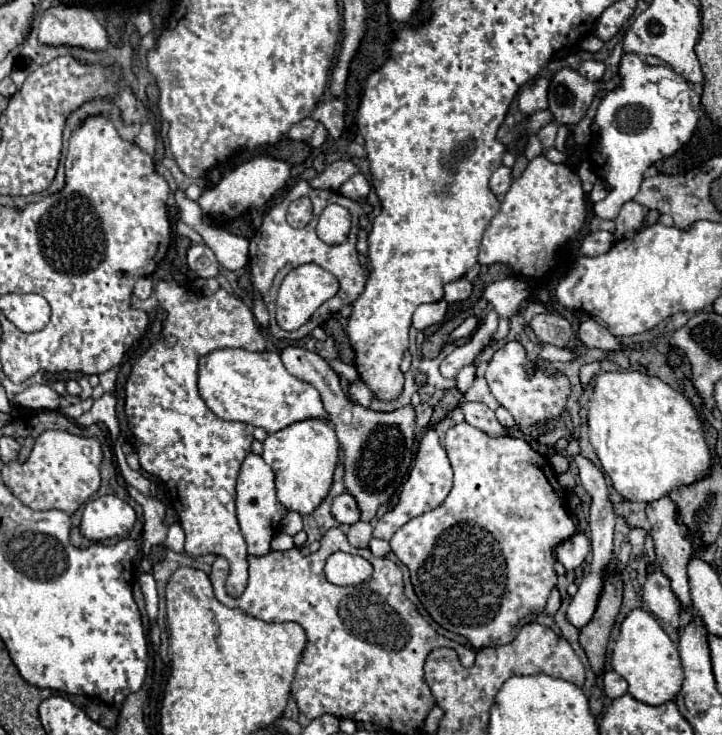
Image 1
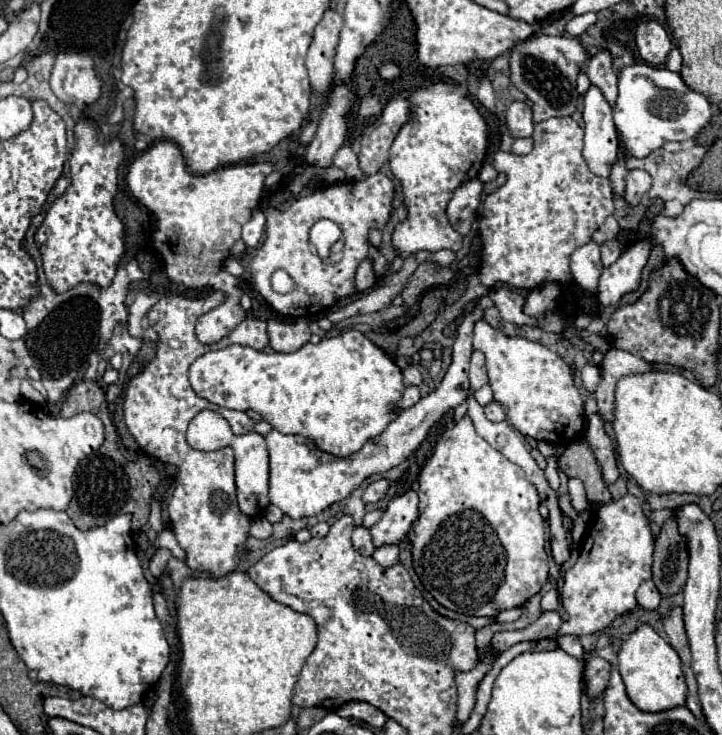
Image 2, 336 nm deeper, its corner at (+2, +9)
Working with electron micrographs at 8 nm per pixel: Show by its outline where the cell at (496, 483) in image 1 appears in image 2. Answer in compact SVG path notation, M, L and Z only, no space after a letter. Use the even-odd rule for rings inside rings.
M469 416L445 430L433 456L419 474L419 520L409 532L413 568L425 590L449 610L467 616L493 618L507 608L523 606L547 582L545 520L539 514L539 496L523 470L491 448L473 428Z

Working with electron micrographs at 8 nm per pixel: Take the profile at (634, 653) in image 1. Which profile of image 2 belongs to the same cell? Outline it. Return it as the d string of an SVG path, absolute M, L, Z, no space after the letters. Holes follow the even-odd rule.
M647 624L639 626L621 646L617 668L623 676L629 700L643 712L663 712L685 704L687 684L677 652Z

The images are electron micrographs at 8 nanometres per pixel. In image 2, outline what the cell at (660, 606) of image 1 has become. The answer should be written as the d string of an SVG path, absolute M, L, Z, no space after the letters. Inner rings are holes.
M653 580L643 582L643 584L639 586L639 590L637 590L635 596L637 596L637 606L643 608L643 610L655 610L655 608L659 606L659 602L661 602L661 594L659 594L659 590L655 588Z

